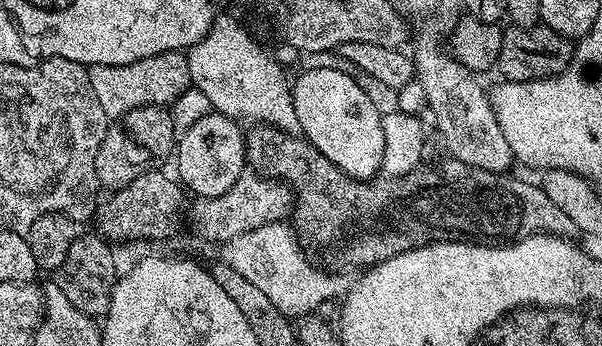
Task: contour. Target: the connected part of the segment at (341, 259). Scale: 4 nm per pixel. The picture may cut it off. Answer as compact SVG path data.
M253 126L251 128L253 129L248 129L245 137L245 159L248 167L260 172L263 176L280 180L289 185L294 199L291 224L295 229L295 235L298 241L305 246L310 244L326 260L324 263L333 270L341 270L337 268L361 268L360 270L365 270L374 264L383 262L387 258L395 258L399 254L410 252L416 248L422 248L428 244L491 244L494 246L504 246L514 240L521 240L524 236L536 236L540 234L542 236L573 238L578 235L575 222L571 222L571 218L567 218L567 214L563 214L563 210L559 210L559 206L555 206L555 202L551 202L551 198L547 198L547 194L541 189L540 183L533 182L533 184L528 184L525 180L516 180L513 174L498 174L488 172L482 168L469 168L463 162L452 158L445 158L445 161L438 168L422 166L406 176L385 176L384 178L374 178L372 180L353 180L346 172L336 168L304 136L292 136L288 132L281 131L272 126Z

